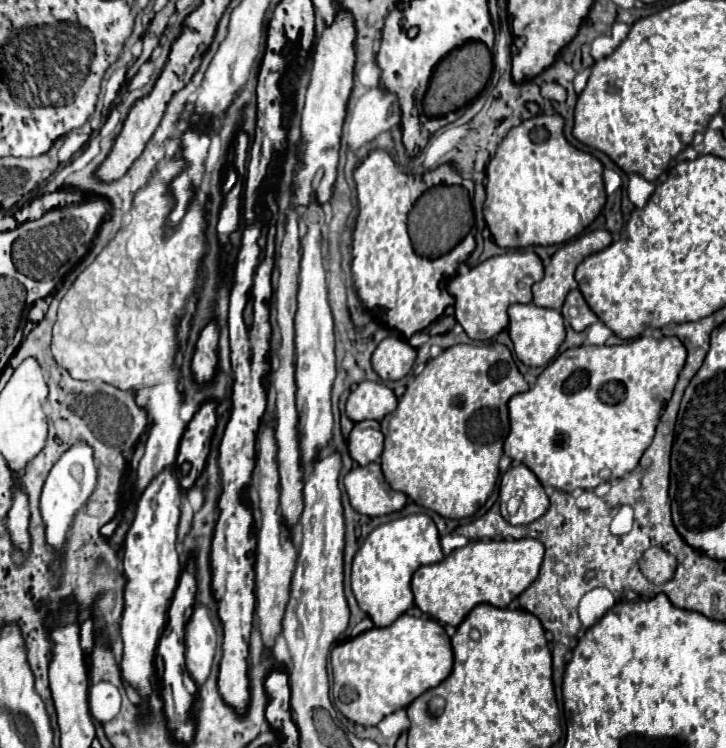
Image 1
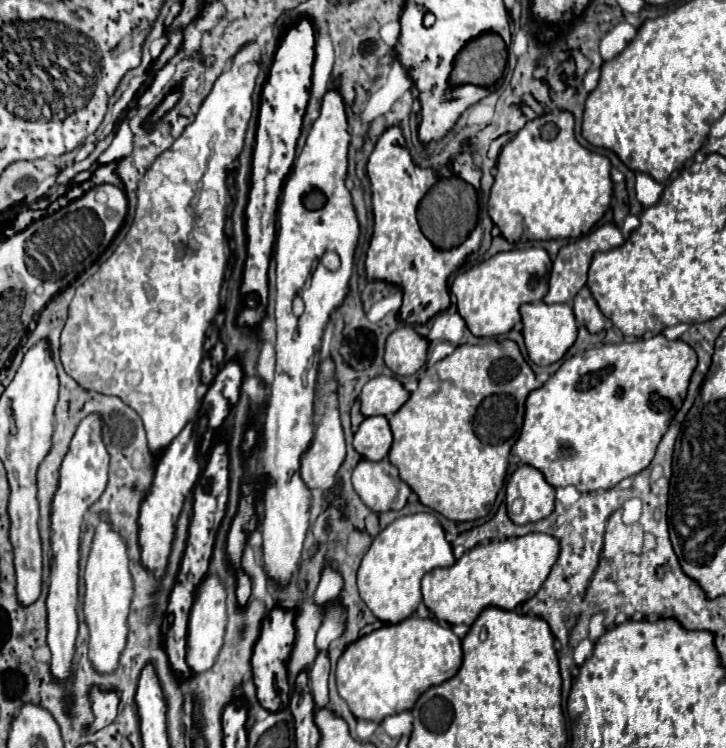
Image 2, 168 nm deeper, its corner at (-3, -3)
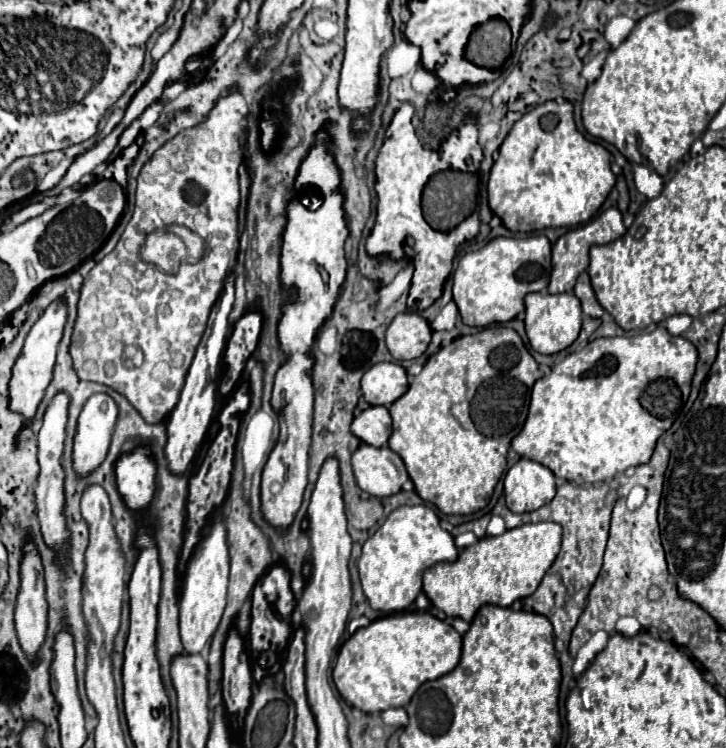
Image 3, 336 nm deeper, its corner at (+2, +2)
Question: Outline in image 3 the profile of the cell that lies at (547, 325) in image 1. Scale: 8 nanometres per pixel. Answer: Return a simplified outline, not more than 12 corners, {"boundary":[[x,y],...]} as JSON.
{"boundary":[[575,293],[525,297],[529,343],[543,355],[567,349],[581,331]]}

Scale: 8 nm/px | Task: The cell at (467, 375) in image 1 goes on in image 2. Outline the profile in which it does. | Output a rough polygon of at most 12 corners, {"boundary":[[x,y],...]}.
{"boundary":[[462,344],[388,420],[424,506],[484,518],[540,384]]}

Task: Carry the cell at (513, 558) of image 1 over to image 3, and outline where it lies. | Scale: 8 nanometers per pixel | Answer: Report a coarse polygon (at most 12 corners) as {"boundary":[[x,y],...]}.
{"boundary":[[561,525],[483,537],[423,573],[449,617],[529,597],[561,549]]}

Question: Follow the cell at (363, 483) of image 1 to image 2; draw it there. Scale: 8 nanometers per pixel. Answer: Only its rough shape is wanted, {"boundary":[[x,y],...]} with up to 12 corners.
{"boundary":[[360,460],[356,494],[372,512],[402,510],[410,488],[388,462]]}

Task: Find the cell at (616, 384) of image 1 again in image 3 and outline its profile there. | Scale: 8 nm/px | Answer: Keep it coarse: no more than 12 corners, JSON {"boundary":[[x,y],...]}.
{"boundary":[[595,339],[533,385],[511,445],[575,483],[651,459],[695,345]]}

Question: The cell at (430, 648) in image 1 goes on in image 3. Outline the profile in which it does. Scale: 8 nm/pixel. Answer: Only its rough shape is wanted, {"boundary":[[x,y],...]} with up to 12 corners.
{"boundary":[[431,613],[343,643],[333,681],[363,713],[405,707],[455,669],[461,635]]}

